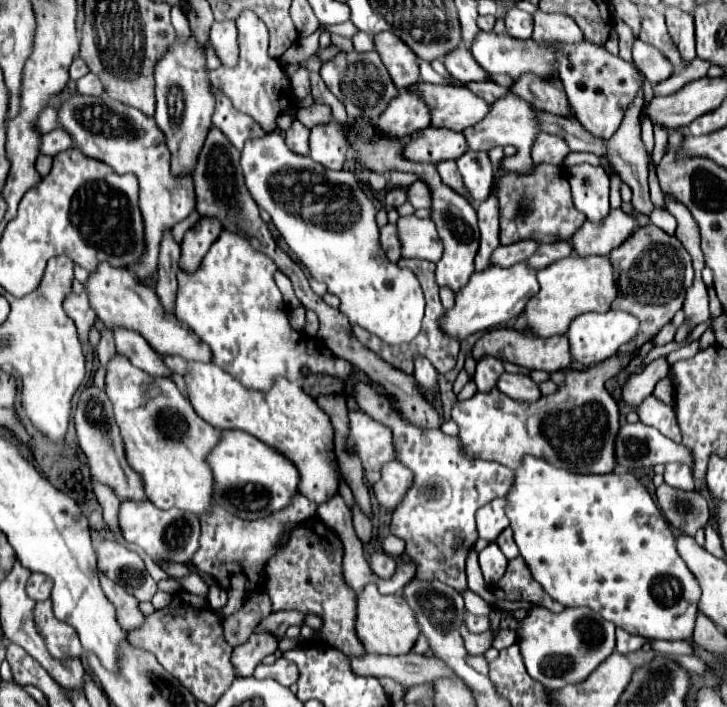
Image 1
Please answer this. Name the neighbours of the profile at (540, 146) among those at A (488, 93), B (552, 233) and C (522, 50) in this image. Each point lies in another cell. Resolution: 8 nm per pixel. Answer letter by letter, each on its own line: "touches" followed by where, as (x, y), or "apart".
A: apart
B: touches (549, 163)
C: apart

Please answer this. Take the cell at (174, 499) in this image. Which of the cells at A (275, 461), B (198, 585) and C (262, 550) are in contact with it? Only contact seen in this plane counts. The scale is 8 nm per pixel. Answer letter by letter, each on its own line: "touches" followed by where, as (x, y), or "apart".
A: touches (210, 466)
B: apart
C: touches (208, 513)

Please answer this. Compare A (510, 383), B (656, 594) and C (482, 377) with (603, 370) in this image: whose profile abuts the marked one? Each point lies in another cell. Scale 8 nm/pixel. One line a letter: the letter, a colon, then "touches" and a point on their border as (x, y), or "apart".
A: touches (515, 398)
B: touches (562, 467)
C: touches (486, 391)

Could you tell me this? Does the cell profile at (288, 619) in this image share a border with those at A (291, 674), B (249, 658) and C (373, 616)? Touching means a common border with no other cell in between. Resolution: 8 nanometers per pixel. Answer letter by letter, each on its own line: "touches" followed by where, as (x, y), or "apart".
A: apart
B: touches (267, 633)
C: apart

